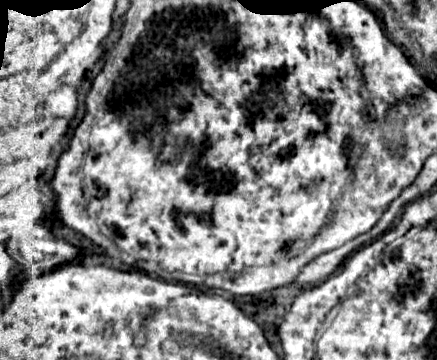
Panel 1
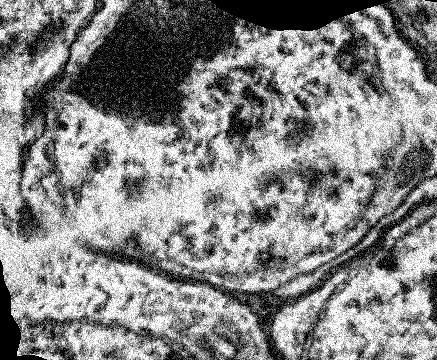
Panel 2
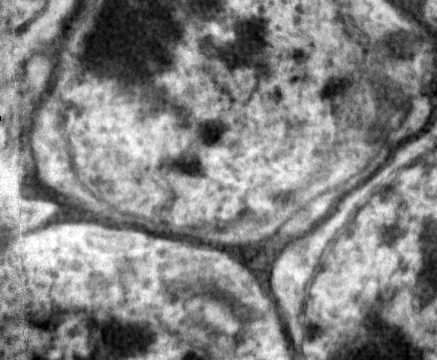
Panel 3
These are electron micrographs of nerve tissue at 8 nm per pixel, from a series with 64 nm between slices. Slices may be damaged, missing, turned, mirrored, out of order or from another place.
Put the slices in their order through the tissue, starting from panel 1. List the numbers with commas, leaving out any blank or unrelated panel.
1, 3, 2

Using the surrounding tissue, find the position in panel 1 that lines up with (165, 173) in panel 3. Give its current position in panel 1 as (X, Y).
(180, 221)

